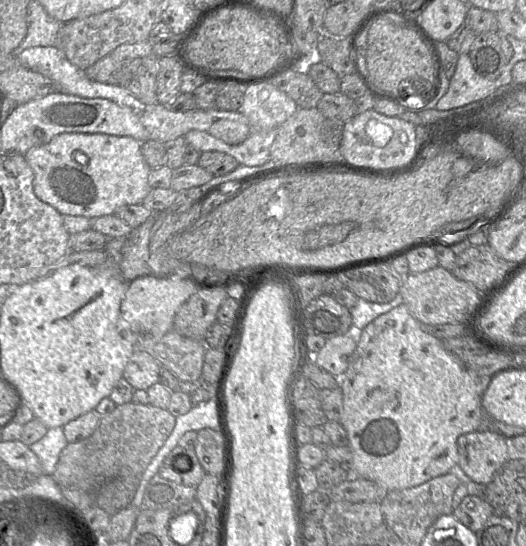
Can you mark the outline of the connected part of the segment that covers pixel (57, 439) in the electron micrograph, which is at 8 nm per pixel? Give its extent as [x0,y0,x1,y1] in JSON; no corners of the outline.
[29,427,67,475]

